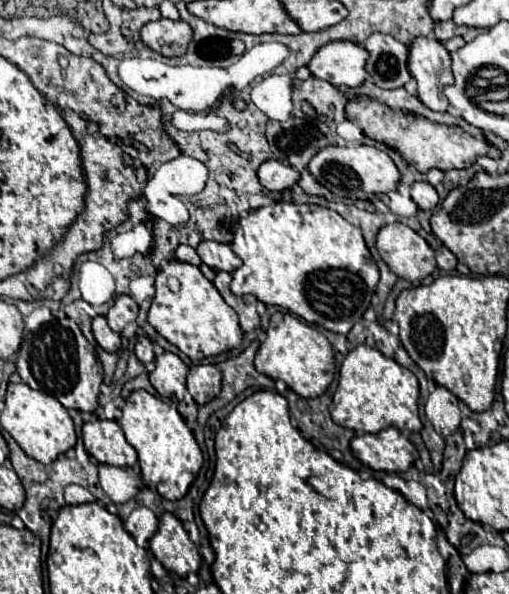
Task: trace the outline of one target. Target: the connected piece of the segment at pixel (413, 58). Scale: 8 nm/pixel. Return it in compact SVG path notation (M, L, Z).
M418 36L408 46L408 72L418 84L418 100L436 112L446 112L442 88L450 84L450 54L432 36Z

